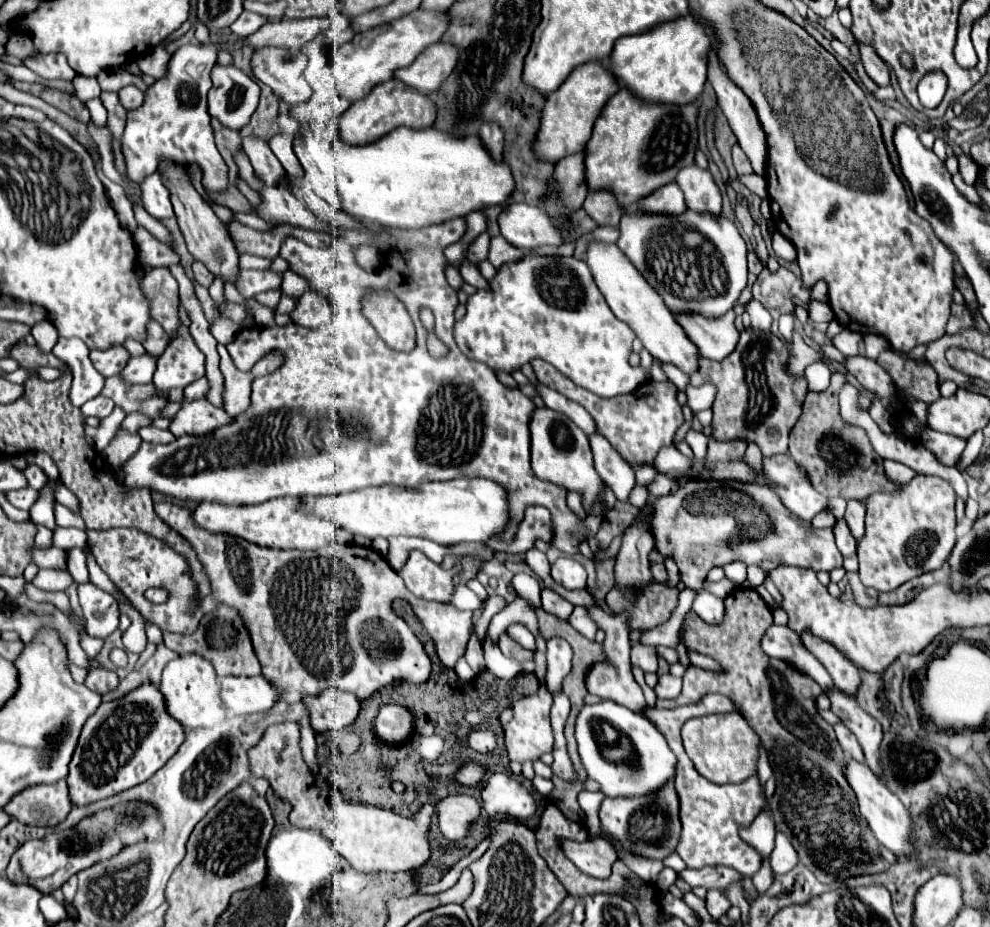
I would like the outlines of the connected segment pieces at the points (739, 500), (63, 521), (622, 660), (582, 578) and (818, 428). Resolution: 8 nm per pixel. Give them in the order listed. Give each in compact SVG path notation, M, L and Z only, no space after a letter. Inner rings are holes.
M687 481L677 493L659 497L653 501L651 529L657 539L655 547L663 557L673 557L679 565L687 587L697 591L693 611L709 623L721 623L725 619L724 601L701 589L703 577L713 567L721 567L731 561L743 561L747 565L757 563L771 571L777 565L797 565L815 571L831 571L843 563L839 549L835 547L833 527L813 529L807 521L789 513L775 491L763 485L745 485L739 481ZM761 515L761 537L747 539L741 527L751 527Z
M59 503L55 505L55 517L57 517L57 525L61 525L61 527L79 527L79 529L85 529L83 519L79 515L71 513L67 507L63 507Z
M588 607L591 619L605 631L605 641L601 643L601 647L605 649L605 659L609 661L609 665L605 665L605 661L601 661L601 665L593 665L593 669L589 669L589 677L585 679L585 687L589 693L601 697L601 699L613 699L629 709L633 709L635 713L643 713L645 707L645 697L641 693L641 687L637 685L633 673L631 673L631 661L629 661L629 629L627 629L627 615L608 614L600 608Z
M559 557L551 565L551 577L557 585L563 585L565 589L585 589L587 587L585 567L571 557Z
M835 371L831 377L831 385L825 391L807 391L803 413L797 425L791 429L789 455L807 471L813 487L829 499L843 497L845 501L863 501L877 491L895 493L897 489L901 489L901 485L889 481L889 477L885 475L883 457L875 453L873 445L869 443L867 431L857 425L843 423L837 397L845 383L849 383L847 375Z

